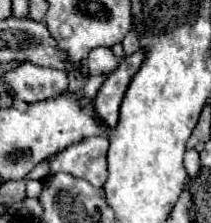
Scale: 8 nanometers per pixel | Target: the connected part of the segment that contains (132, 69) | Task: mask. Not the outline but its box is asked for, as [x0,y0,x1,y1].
[93,51,145,129]

